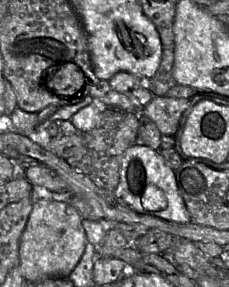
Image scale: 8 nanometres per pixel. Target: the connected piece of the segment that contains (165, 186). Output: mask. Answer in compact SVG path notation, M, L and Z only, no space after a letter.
M134 144L124 152L115 197L120 198L139 214L152 215L183 224L191 221L191 215L177 186L175 170L166 163L159 150L145 145Z

